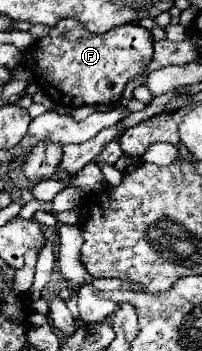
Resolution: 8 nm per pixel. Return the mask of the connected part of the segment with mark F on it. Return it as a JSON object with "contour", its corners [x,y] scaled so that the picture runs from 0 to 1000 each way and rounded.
{"contour":[[[307,51],[228,108],[129,142],[119,182],[139,194],[149,160],[178,177],[188,245],[277,302],[376,308],[416,296],[574,296],[624,234],[683,217],[743,177],[752,97],[673,68],[614,68],[515,97],[446,97],[376,51]]]}

